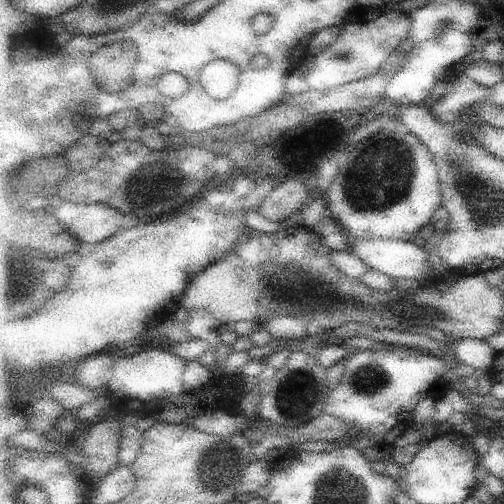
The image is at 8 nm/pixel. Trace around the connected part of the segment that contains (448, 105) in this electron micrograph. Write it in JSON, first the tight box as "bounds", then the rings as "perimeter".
{"bounds":[430,73,494,122],"perimeter":[[[463,73],[454,80],[452,90],[434,103],[434,108],[430,108],[430,112],[434,116],[440,116],[444,122],[454,122],[464,108],[468,110],[472,104],[482,102],[493,94],[494,87],[478,84]]]}

